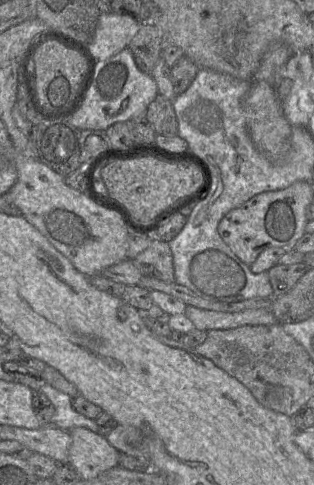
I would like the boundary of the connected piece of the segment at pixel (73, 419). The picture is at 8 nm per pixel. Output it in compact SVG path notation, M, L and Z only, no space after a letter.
M45 383L38 391L49 399L55 409L51 425L68 432L76 427L84 427L95 433L99 432L95 419L90 419L73 408L71 396L55 389L48 383Z

